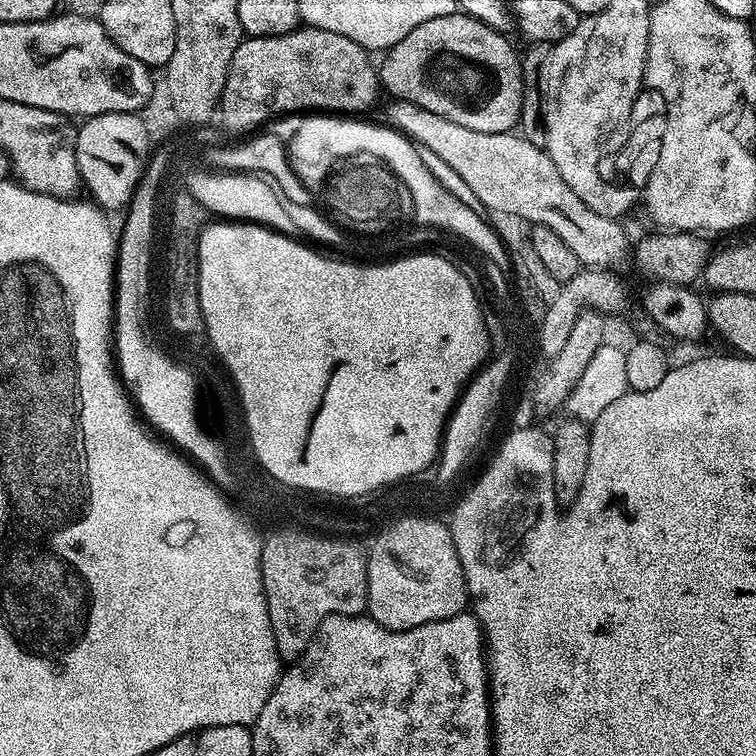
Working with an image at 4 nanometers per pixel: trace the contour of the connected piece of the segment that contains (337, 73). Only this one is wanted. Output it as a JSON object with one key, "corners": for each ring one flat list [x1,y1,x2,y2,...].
{"corners":[[301,26,285,36,249,36,234,50,226,86,220,95,219,119,224,119,225,126,232,132,248,132,285,114,308,114,313,110,320,114,364,114,360,112,374,107,376,99,382,96,378,68,371,59,368,49,358,46,358,42,350,42,350,38,342,34,330,34,330,30,321,28]]}

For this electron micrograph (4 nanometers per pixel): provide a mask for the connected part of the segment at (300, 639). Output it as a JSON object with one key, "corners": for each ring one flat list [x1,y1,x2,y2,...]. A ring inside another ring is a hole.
{"corners":[[276,535,260,556,262,586,281,661,297,660,328,616,359,616,368,607,368,557,351,539,327,543,309,535]]}

